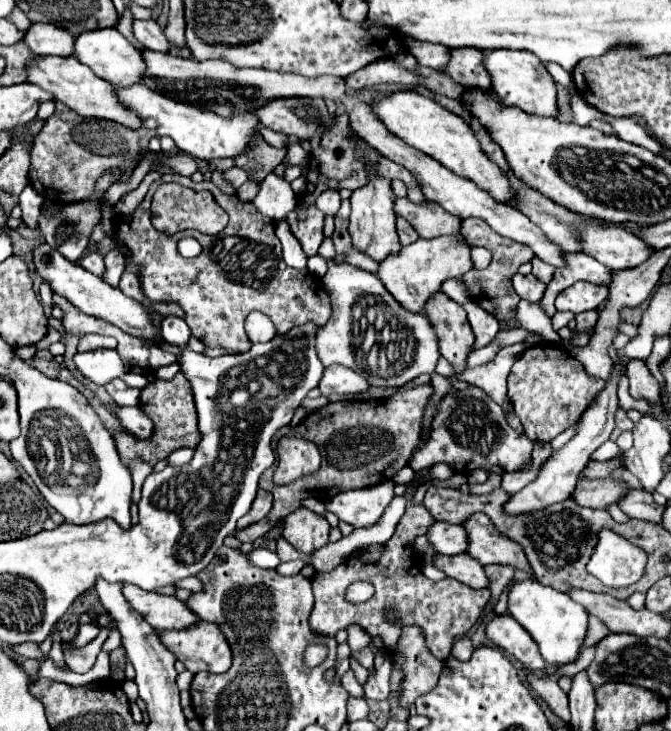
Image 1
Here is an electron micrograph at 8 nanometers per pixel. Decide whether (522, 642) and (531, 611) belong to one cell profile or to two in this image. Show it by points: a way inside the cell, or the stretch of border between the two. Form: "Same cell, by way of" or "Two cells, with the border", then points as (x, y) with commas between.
Two cells, with the border (508, 613), (529, 632), (531, 638), (539, 646), (541, 656), (548, 663), (558, 667)

